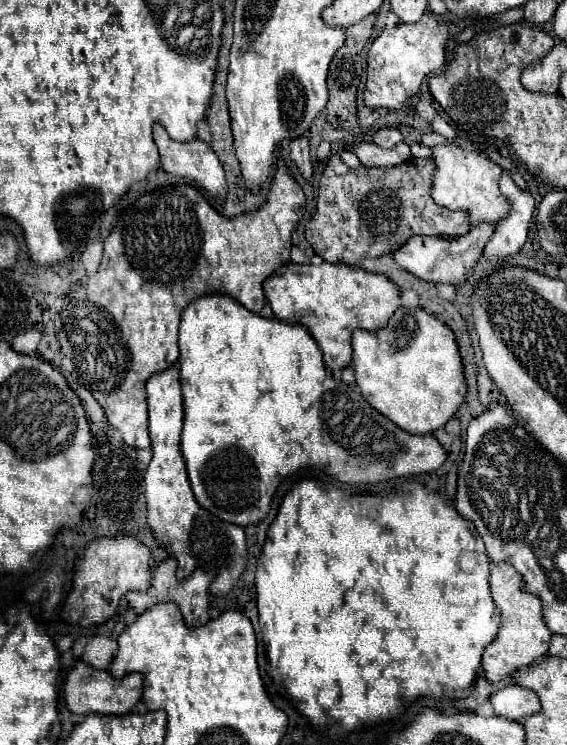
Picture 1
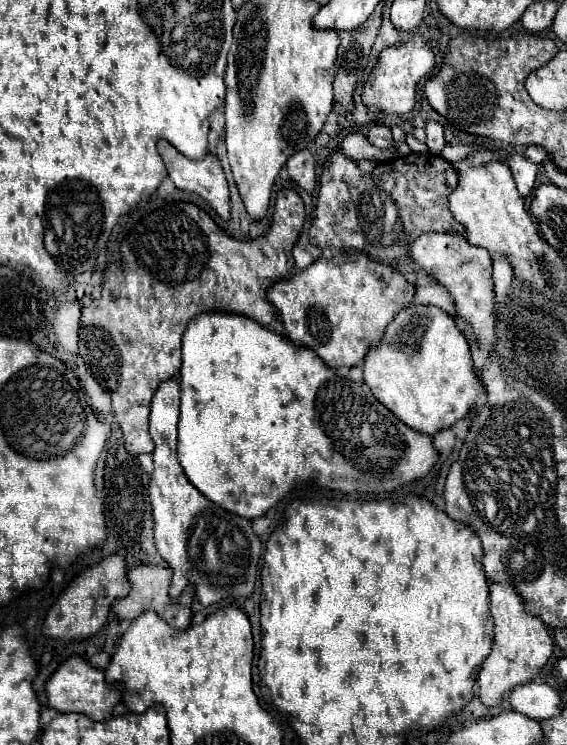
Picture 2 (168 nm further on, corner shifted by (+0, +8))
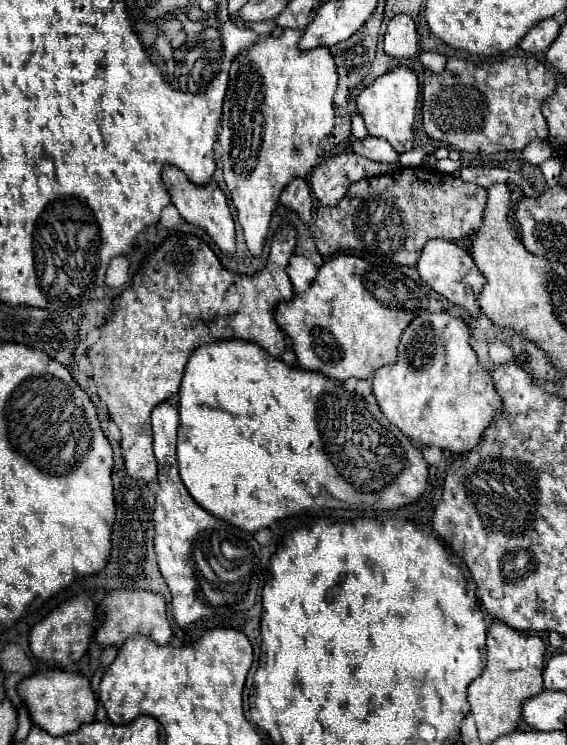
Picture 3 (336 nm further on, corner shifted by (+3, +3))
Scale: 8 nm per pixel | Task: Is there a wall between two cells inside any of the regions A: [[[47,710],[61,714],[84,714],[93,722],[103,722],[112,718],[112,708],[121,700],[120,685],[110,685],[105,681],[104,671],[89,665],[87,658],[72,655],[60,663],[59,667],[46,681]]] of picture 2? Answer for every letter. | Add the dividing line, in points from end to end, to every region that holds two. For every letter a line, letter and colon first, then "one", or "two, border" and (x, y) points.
A: one

